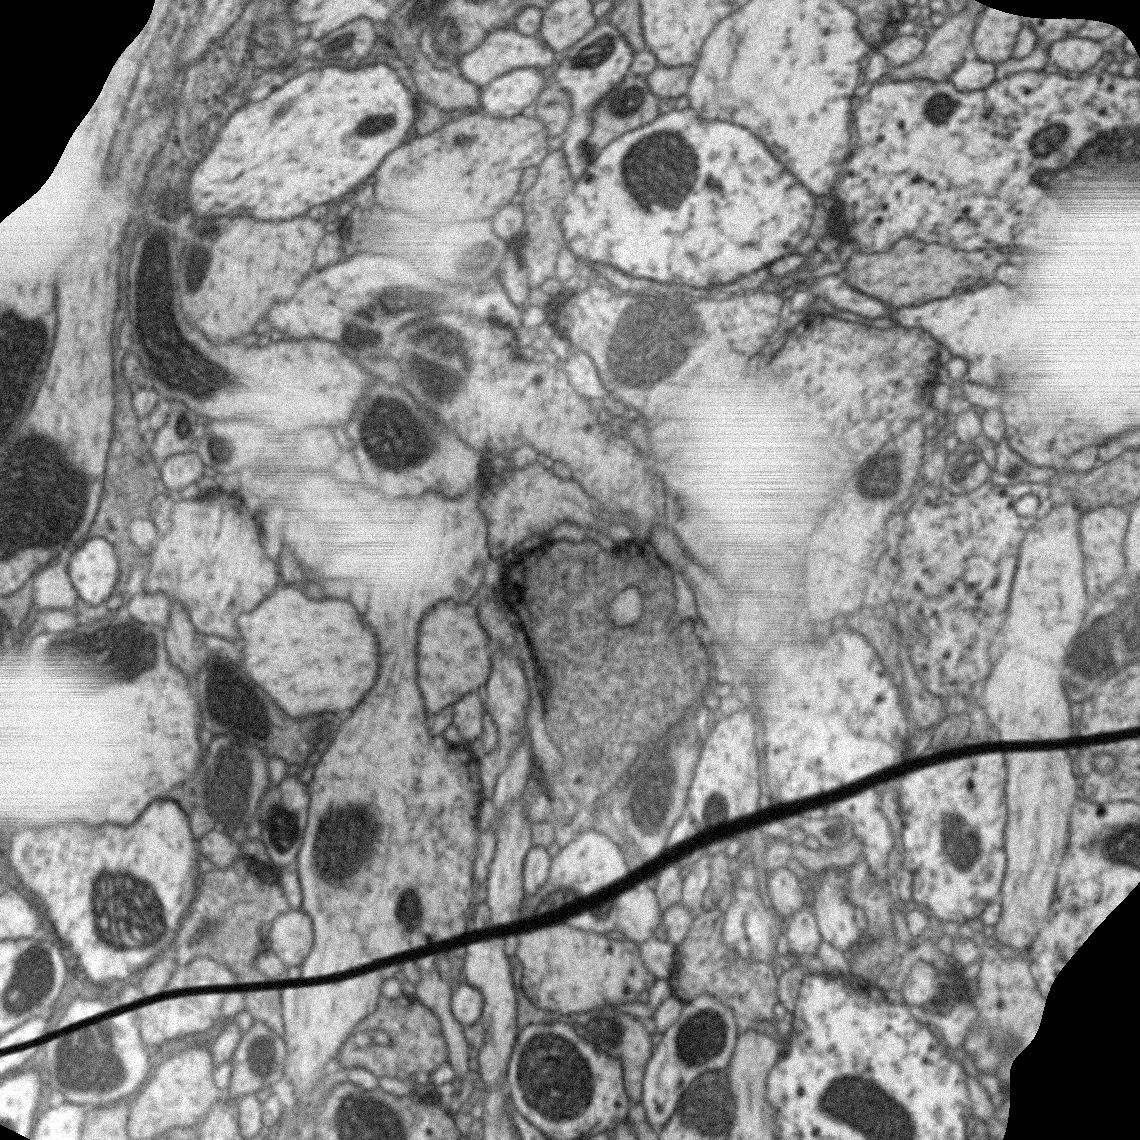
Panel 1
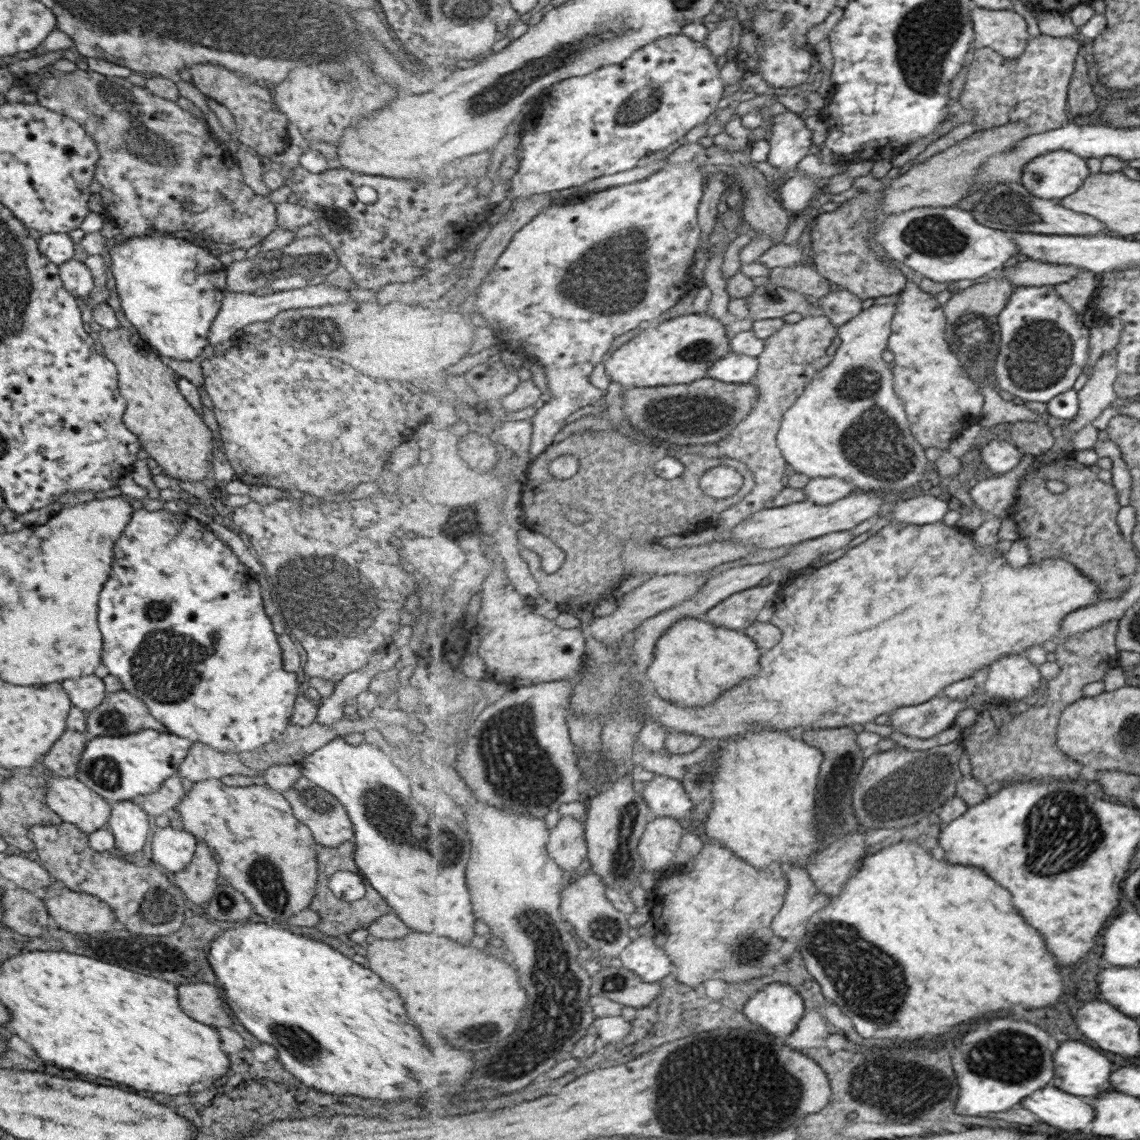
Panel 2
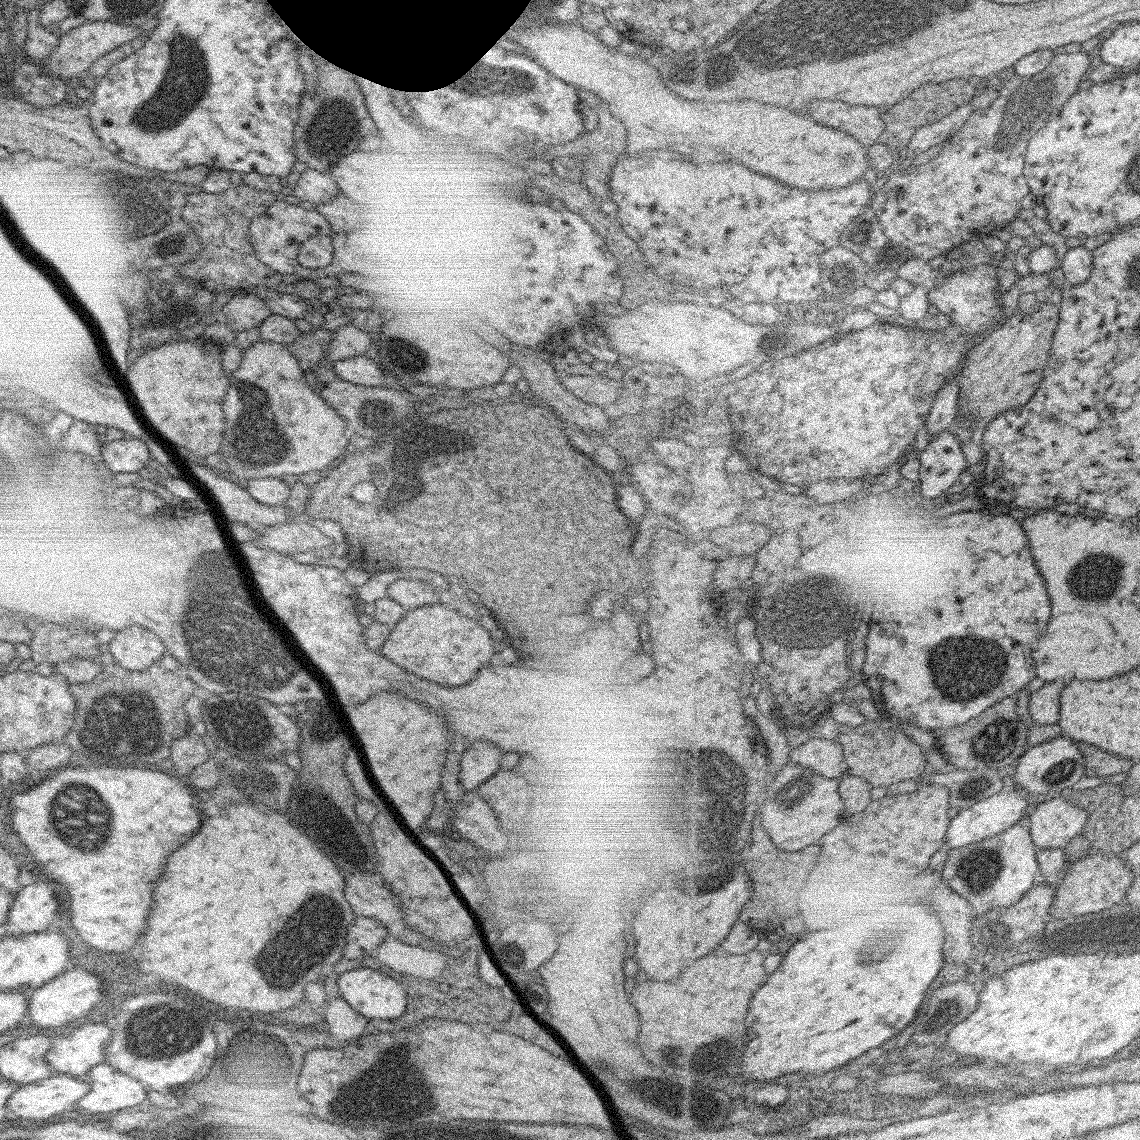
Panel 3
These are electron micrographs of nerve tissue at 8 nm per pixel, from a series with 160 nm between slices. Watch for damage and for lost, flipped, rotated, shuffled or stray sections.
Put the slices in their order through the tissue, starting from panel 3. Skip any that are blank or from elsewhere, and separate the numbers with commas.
3, 1, 2

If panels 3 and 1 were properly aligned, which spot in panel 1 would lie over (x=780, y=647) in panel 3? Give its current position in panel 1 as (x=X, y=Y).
(x=601, y=347)

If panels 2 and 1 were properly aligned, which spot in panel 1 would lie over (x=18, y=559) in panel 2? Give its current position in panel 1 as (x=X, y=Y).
(x=823, y=81)

